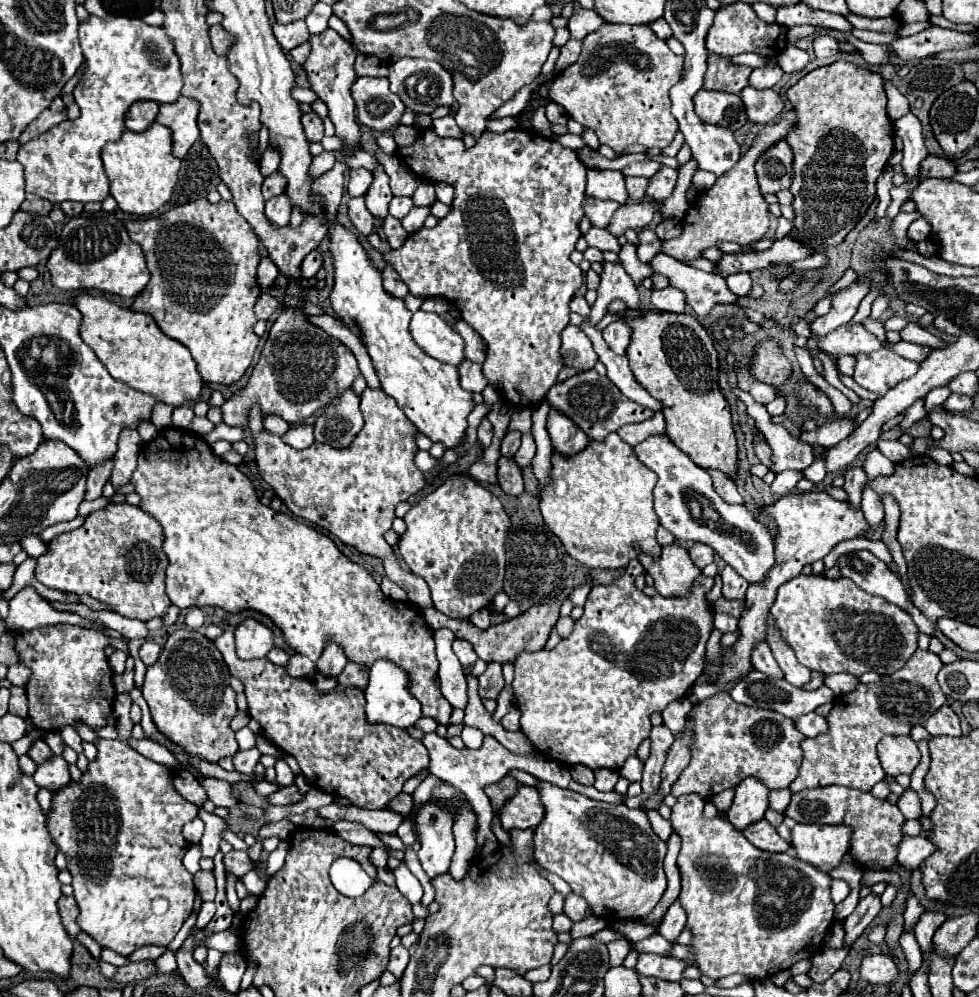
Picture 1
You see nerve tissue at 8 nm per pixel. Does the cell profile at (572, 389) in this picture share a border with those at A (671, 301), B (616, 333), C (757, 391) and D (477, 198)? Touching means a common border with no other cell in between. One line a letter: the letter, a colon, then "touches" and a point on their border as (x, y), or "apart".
A: apart
B: apart
C: apart
D: touches (547, 391)

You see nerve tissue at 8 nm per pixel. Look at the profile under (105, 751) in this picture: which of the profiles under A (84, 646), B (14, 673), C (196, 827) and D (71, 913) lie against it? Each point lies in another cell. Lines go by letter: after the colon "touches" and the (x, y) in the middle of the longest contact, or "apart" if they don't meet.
A: touches (113, 702)
B: apart
C: touches (182, 831)
D: touches (79, 912)

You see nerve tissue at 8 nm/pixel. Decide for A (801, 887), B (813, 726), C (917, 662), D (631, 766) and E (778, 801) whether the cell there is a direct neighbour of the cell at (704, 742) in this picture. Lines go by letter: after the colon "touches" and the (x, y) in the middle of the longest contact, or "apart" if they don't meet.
A: touches (693, 792)
B: touches (797, 728)
C: touches (800, 763)
D: apart
E: touches (779, 788)

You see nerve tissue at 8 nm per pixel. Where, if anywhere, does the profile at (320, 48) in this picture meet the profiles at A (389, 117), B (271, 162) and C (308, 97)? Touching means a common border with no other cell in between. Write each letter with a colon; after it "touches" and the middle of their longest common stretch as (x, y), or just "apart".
A: touches (354, 101)
B: apart
C: touches (315, 92)

